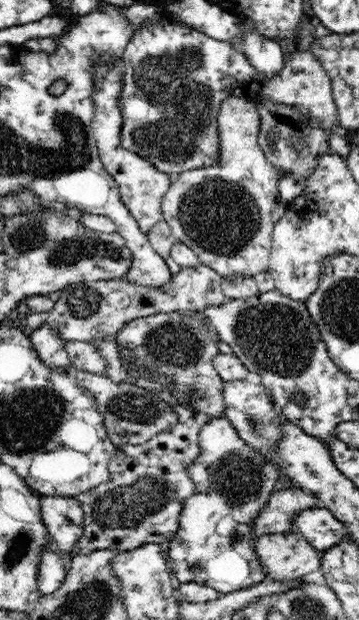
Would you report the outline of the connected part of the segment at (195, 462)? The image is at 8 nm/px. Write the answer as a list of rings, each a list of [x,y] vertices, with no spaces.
[[[224,414],[205,423],[201,422],[200,425],[199,453],[185,466],[187,479],[194,483],[194,490],[190,497],[181,502],[179,528],[170,541],[167,568],[174,576],[176,584],[198,584],[226,595],[248,589],[269,577],[269,571],[257,553],[257,540],[260,536],[252,524],[256,524],[261,513],[269,507],[270,496],[274,493],[272,488],[280,480],[281,472],[277,462],[265,457],[260,450],[253,449]]]

